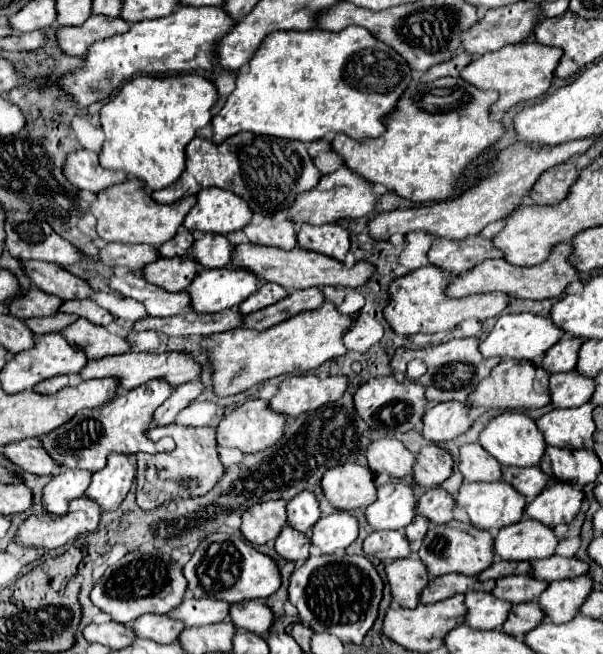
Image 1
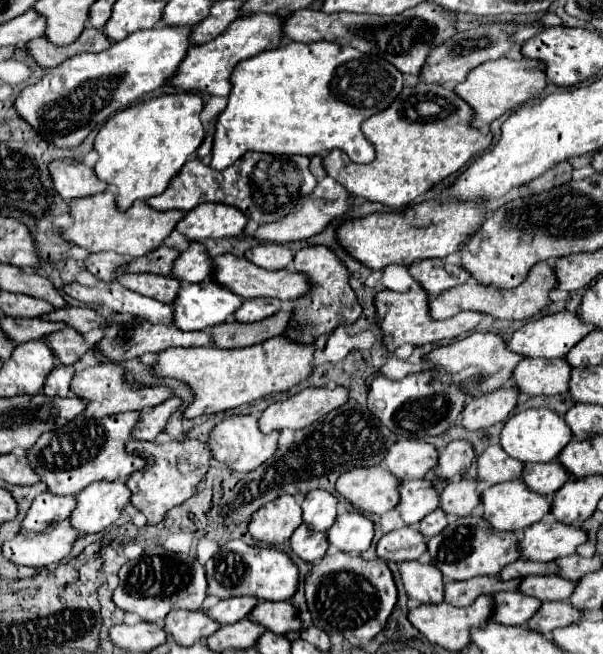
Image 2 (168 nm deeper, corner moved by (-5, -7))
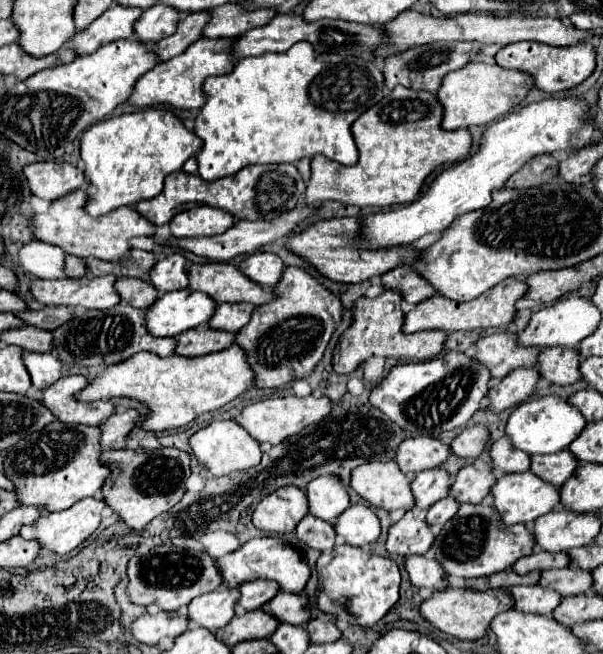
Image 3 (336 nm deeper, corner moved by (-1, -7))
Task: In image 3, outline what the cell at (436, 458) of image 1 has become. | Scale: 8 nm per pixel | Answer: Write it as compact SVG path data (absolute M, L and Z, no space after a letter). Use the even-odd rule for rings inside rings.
M475 423L471 427L465 427L451 443L451 449L455 455L459 457L473 457L477 459L481 455L481 451L485 449L485 445L489 443L489 429L487 425L481 425L481 423Z

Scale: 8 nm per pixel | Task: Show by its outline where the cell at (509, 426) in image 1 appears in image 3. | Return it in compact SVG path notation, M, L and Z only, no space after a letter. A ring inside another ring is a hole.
M547 395L547 397L529 399L517 405L509 415L505 431L515 447L535 455L535 453L557 453L569 447L579 437L585 425L587 425L585 417L567 399L559 395Z

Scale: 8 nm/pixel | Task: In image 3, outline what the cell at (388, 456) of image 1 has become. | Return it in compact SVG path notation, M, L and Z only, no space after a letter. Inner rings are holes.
M421 435L405 439L397 449L397 465L403 473L415 475L419 471L439 467L451 455L451 445L437 437Z

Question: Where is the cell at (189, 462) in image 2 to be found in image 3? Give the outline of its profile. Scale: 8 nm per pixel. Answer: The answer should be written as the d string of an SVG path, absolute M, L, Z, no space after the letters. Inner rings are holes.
M159 447L153 451L103 451L101 463L111 469L111 475L101 487L103 501L133 531L141 531L151 519L169 511L183 497L185 481L191 475L189 455L173 447Z

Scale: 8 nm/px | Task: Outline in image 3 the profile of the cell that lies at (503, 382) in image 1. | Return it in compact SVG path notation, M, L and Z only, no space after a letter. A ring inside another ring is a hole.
M547 347L539 355L539 373L555 385L571 385L581 379L579 349Z

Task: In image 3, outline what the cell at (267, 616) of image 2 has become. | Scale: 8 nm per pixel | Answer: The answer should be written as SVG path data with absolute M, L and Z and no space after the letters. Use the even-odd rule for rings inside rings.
M281 591L263 607L269 615L275 615L281 623L291 623L291 625L307 625L311 619L311 603L309 597L303 593L285 593Z

